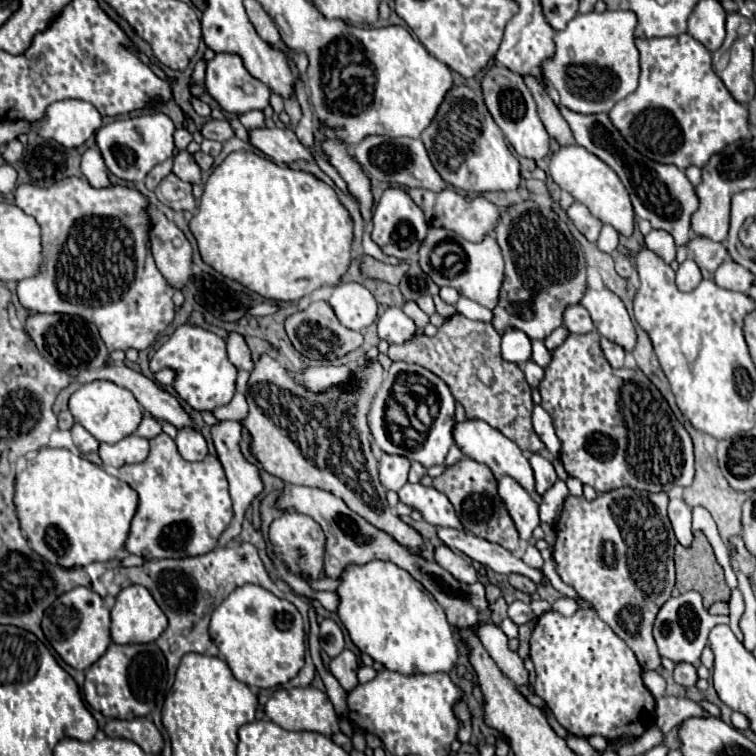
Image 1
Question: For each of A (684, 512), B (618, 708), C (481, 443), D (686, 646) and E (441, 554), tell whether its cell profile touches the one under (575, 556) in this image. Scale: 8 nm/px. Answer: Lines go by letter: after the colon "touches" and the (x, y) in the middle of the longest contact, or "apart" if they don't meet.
A: touches (670, 522)
B: touches (618, 637)
C: apart
D: touches (653, 625)
E: apart

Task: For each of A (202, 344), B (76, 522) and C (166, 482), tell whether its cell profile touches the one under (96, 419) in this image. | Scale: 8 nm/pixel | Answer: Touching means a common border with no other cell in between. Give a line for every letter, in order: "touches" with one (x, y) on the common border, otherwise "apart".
A: apart
B: touches (68, 407)
C: apart

